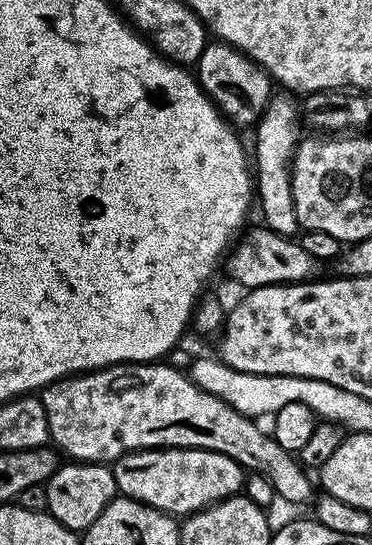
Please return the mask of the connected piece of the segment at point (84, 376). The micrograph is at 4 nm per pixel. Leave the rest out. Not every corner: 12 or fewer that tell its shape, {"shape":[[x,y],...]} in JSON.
{"shape":[[167,363],[39,390],[73,461],[209,449],[282,502],[314,481],[271,432]]}

